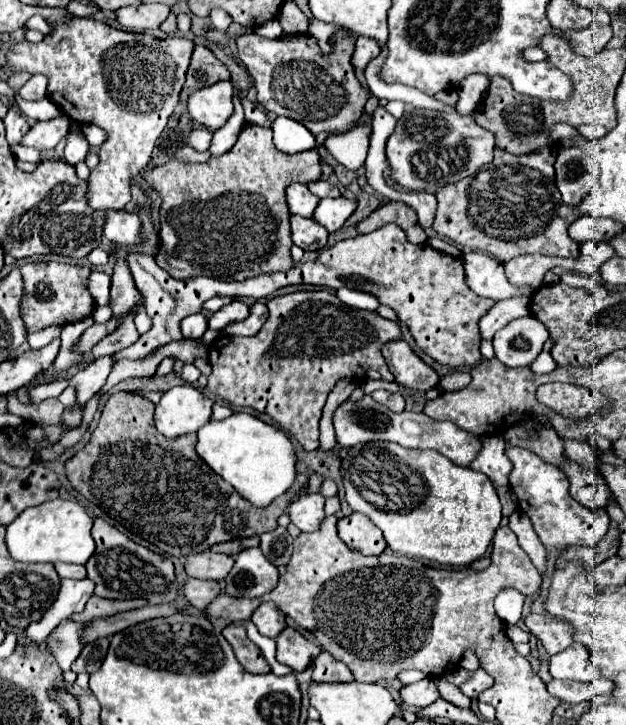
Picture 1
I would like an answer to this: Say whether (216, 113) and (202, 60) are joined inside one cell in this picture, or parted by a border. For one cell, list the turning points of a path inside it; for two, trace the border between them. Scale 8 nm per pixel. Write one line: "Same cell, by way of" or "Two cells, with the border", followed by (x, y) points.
Two cells, with the border (190, 93), (193, 93), (194, 91), (199, 91), (201, 88), (207, 86), (212, 86), (217, 82), (230, 80)

